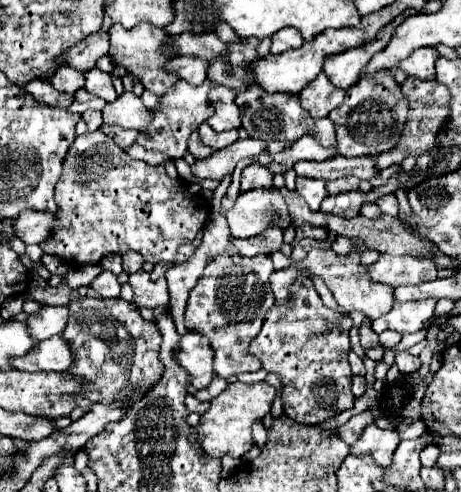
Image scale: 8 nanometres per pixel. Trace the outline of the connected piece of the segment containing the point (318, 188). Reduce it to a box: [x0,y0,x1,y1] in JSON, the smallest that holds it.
[297,178,327,212]

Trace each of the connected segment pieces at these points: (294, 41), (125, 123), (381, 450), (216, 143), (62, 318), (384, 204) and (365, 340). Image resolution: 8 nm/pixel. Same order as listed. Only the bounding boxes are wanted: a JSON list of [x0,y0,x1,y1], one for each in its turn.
[[271,28,303,54],[103,92,152,130],[351,424,399,466],[199,122,239,150],[27,306,69,340],[375,194,397,216],[359,320,379,350]]

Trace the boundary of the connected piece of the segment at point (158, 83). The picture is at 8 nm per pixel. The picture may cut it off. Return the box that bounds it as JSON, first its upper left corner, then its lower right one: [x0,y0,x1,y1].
[109,22,179,96]

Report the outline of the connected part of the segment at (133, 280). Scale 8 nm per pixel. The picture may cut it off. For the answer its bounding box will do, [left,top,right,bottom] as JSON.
[129,270,169,308]

